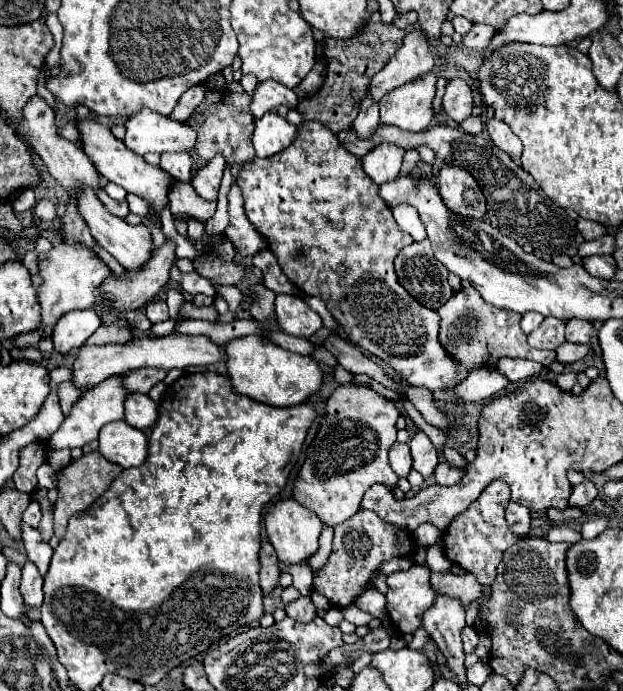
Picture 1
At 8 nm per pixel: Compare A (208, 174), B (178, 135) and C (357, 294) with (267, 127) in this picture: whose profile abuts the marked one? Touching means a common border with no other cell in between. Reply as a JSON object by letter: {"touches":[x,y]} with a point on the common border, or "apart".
{"A":"apart","B":"apart","C":{"touches":[282,150]}}

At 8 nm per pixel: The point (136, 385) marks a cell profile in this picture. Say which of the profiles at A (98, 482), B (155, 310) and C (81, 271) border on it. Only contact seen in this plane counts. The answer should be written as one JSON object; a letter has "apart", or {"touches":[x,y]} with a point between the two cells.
{"A":"apart","B":"apart","C":"apart"}

